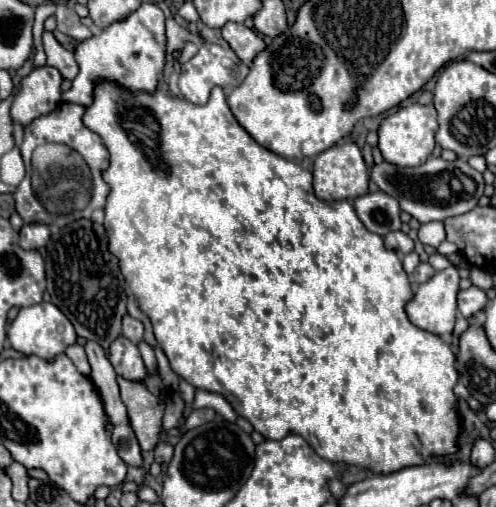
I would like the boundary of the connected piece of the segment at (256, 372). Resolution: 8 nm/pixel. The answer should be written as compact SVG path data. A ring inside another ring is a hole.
M101 82L95 88L93 104L85 110L83 124L103 138L103 144L111 154L109 168L103 172L103 180L111 186L105 204L105 230L111 240L111 252L119 258L121 272L133 290L139 308L149 316L157 344L181 378L195 388L223 394L233 410L249 420L263 438L281 440L283 436L299 434L321 458L335 464L361 466L375 474L391 474L459 450L463 426L457 412L457 396L453 392L459 378L455 354L439 336L417 328L407 318L405 306L413 298L413 290L399 256L383 246L381 236L369 232L361 224L353 204L347 200L319 200L313 192L309 170L257 144L231 114L221 88L213 88L205 106L195 106L163 88L157 88L155 94L133 94L111 82Z

